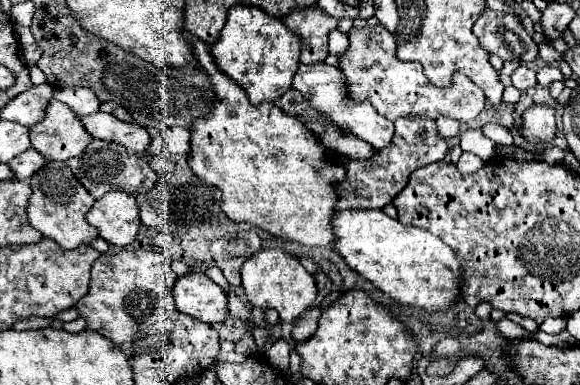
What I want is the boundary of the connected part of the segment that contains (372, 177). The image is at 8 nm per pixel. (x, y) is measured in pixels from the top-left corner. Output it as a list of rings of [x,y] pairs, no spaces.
[[[414,117],[414,120],[398,118],[394,120],[396,132],[392,138],[392,146],[386,146],[382,150],[376,150],[366,160],[354,160],[348,156],[338,158],[346,168],[346,178],[334,184],[334,192],[338,194],[338,202],[334,206],[334,212],[338,210],[382,210],[386,204],[390,204],[396,194],[402,192],[402,188],[408,184],[408,178],[414,170],[428,166],[432,162],[444,160],[448,154],[448,146],[444,138],[438,136],[436,122],[428,117]]]

